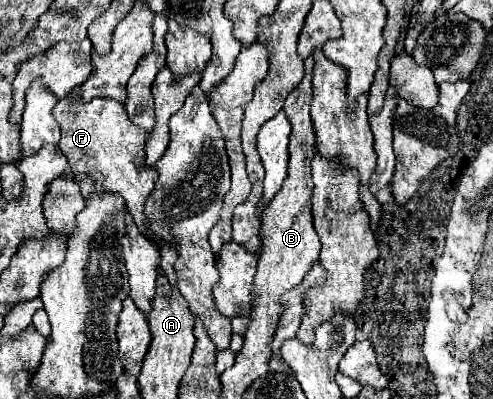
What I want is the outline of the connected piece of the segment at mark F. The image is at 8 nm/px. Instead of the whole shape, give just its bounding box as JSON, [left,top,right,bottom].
[53,87,157,235]

